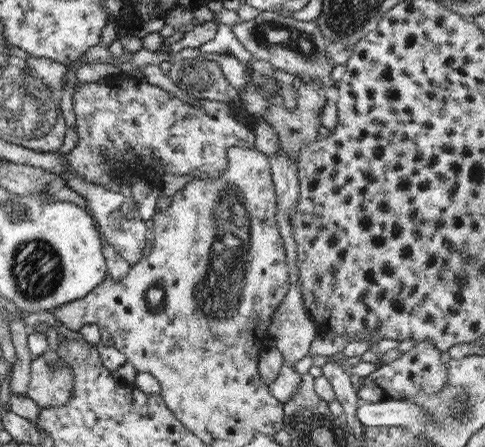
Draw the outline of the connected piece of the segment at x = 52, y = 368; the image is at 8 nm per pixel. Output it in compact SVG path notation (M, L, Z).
M51 347L41 356L32 358L29 366L26 396L41 409L63 407L71 397L74 380L71 368Z

